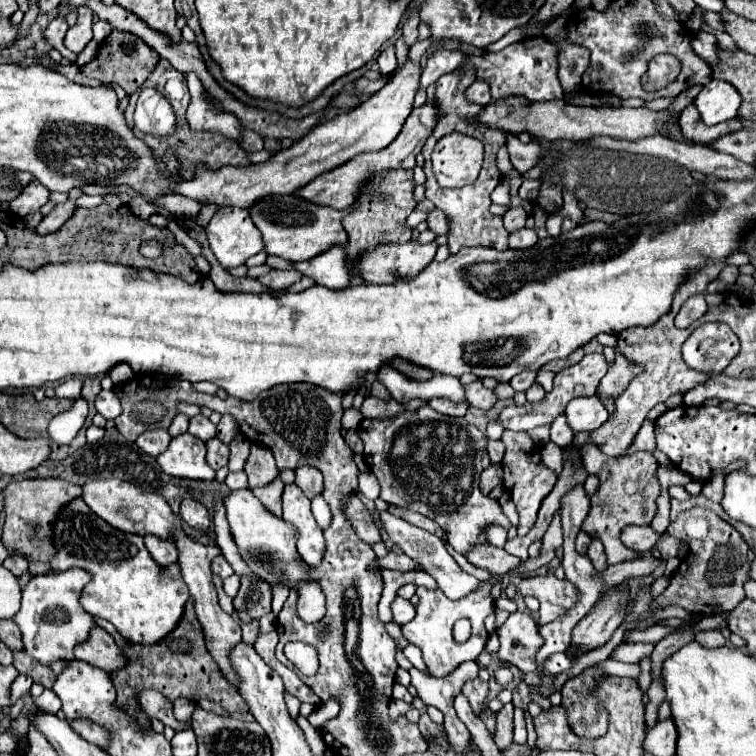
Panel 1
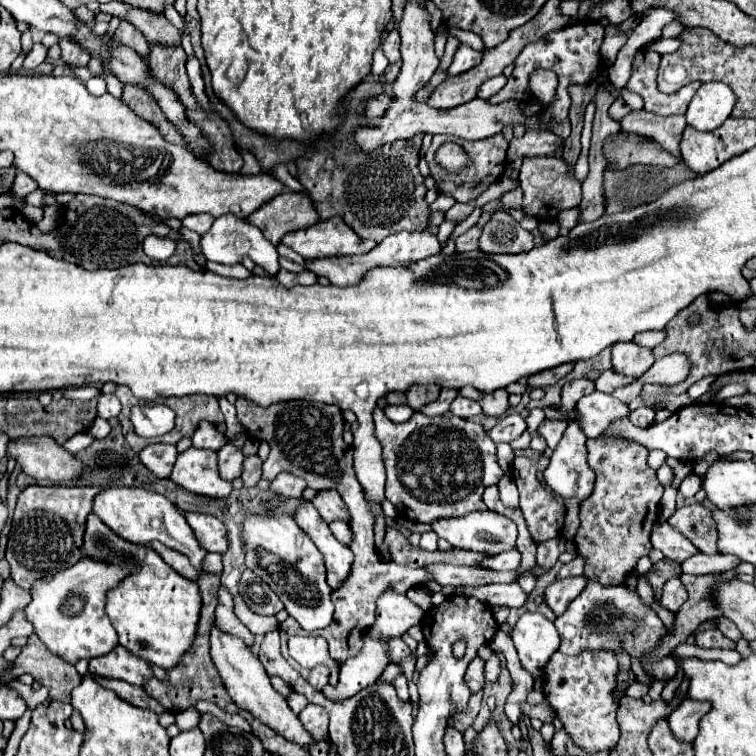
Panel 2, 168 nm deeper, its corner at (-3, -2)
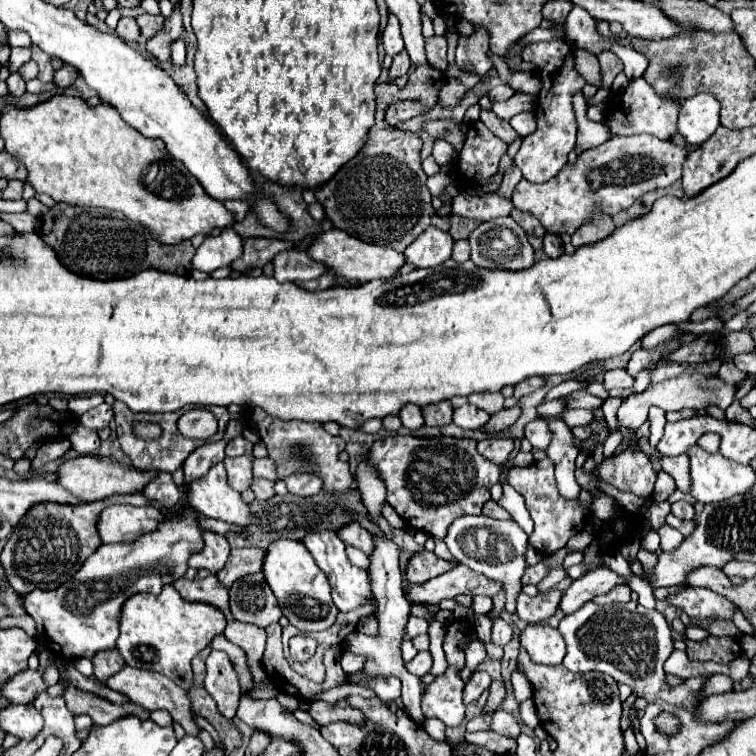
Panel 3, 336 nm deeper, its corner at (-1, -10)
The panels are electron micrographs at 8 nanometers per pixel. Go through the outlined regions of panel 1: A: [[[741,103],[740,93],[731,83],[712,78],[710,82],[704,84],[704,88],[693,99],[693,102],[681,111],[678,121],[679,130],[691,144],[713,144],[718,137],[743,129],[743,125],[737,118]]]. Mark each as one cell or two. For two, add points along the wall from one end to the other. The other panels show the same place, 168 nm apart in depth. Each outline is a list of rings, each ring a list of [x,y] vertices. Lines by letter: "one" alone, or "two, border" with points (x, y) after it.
A: two, border (692, 102), (695, 104), (699, 116), (707, 124), (715, 124), (736, 118)

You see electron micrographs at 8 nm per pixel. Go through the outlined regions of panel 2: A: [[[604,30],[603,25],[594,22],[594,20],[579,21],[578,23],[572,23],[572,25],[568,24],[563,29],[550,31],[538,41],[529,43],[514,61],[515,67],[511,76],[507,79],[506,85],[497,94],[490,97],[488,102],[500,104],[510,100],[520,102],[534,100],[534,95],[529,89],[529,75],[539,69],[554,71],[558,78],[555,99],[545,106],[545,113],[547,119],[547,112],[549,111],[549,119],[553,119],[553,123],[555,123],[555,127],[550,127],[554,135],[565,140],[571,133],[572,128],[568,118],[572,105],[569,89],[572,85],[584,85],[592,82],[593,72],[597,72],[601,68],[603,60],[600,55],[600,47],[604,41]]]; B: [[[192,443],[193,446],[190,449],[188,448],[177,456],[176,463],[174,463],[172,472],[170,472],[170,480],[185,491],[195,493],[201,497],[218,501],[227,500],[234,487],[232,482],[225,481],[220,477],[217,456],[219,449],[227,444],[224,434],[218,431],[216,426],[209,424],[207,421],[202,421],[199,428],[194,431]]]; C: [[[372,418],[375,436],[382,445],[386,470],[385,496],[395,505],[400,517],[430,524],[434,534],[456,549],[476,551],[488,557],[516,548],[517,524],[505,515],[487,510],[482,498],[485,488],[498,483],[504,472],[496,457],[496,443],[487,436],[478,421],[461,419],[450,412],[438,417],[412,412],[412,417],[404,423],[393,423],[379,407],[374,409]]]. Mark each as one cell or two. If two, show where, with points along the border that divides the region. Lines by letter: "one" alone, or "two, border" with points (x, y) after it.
A: one
B: two, border (191, 446), (208, 448), (216, 452)
C: two, border (486, 510), (477, 509), (460, 516), (439, 517), (430, 524)

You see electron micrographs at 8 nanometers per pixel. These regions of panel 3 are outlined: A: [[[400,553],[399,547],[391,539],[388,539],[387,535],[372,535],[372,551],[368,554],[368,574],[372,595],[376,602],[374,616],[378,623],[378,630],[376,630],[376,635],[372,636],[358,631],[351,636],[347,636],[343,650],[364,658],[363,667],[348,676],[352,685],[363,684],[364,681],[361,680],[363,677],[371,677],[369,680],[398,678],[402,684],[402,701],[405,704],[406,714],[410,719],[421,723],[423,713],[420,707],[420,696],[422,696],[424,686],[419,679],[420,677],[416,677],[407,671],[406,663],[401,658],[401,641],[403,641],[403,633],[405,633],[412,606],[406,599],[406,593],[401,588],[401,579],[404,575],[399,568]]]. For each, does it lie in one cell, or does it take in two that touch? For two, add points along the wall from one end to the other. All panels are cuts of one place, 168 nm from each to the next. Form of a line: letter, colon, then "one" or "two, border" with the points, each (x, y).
A: one

